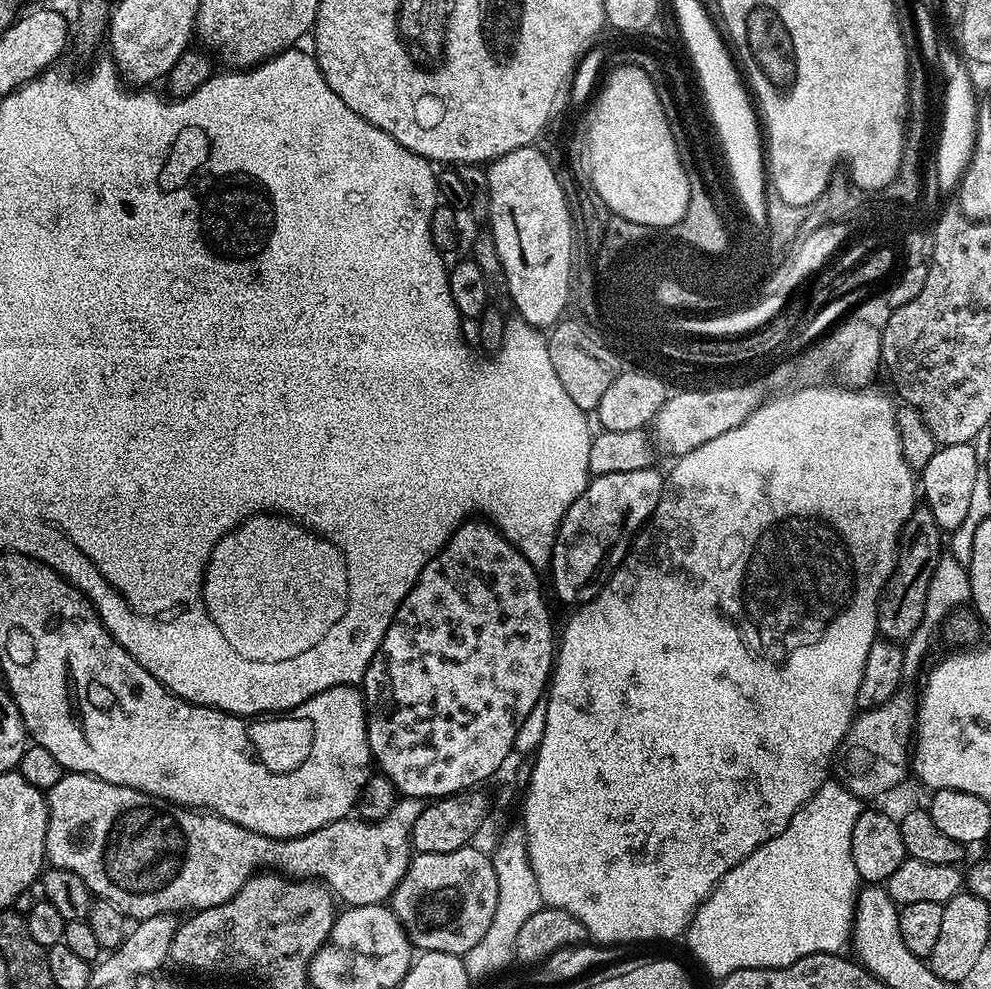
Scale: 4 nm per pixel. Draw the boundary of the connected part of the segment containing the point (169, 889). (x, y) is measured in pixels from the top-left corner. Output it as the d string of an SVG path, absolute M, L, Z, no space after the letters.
M65 771L61 781L55 783L53 788L46 792L46 795L48 798L48 825L46 826L47 863L51 867L70 870L74 874L78 874L78 878L82 878L82 882L86 882L86 886L91 890L93 897L114 902L114 906L118 906L118 910L122 910L125 917L131 918L133 921L154 918L154 914L166 914L167 912L180 914L183 908L199 910L201 908L209 908L210 906L218 906L222 902L234 898L234 894L238 894L238 890L242 890L245 882L251 876L257 875L261 870L271 870L289 878L315 878L317 881L327 885L341 901L344 899L343 903L345 905L353 908L385 903L392 893L396 891L398 882L402 882L402 878L406 874L410 859L412 827L414 826L415 819L422 814L426 805L425 801L413 796L406 796L397 799L396 805L390 810L390 814L386 814L386 818L381 820L345 818L330 822L326 826L322 826L305 836L295 836L289 840L272 840L268 836L258 834L254 830L246 830L246 826L238 826L234 822L216 815L214 812L186 808L183 804L176 804L172 800L163 800L157 796L151 796L121 784L111 784L105 780L99 780L97 776L88 776L85 772Z

